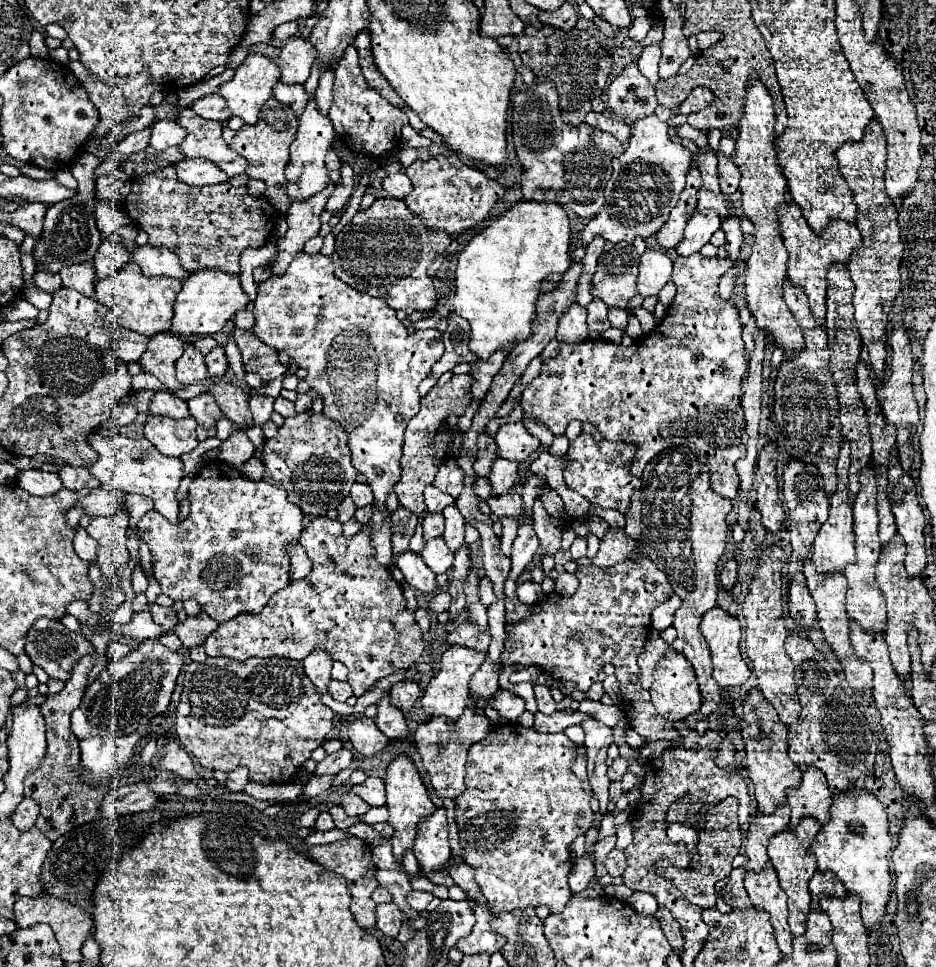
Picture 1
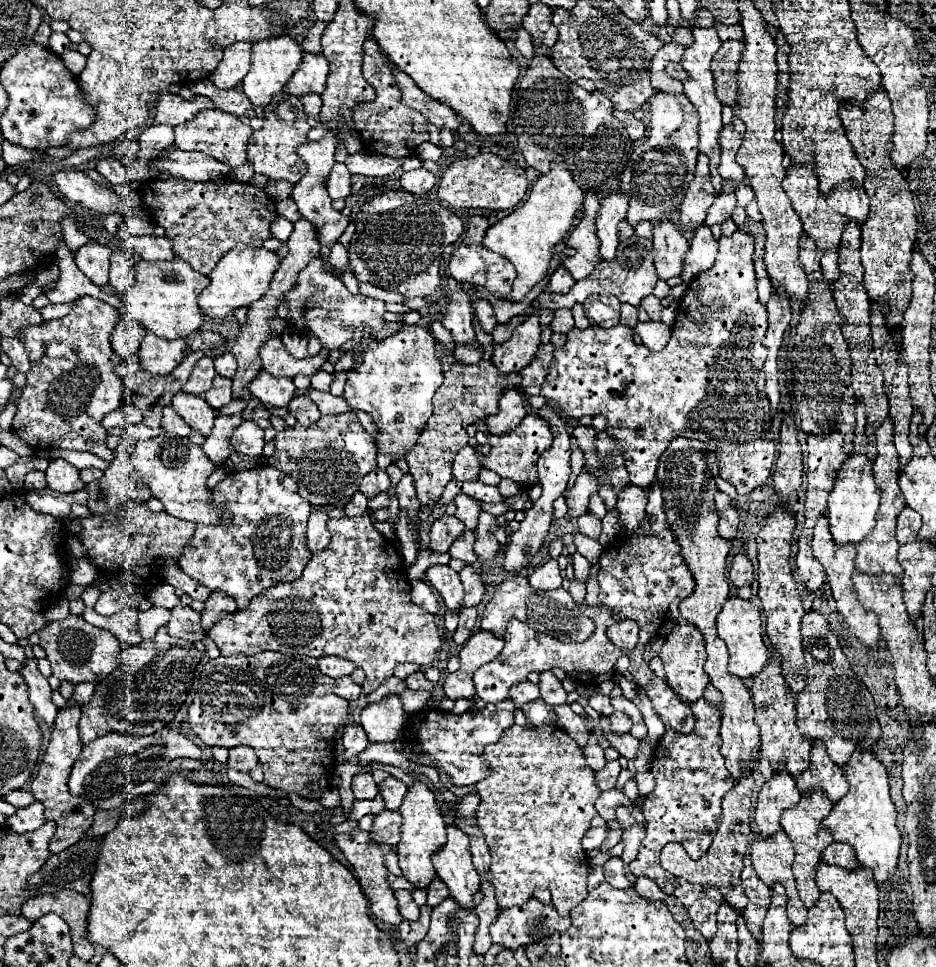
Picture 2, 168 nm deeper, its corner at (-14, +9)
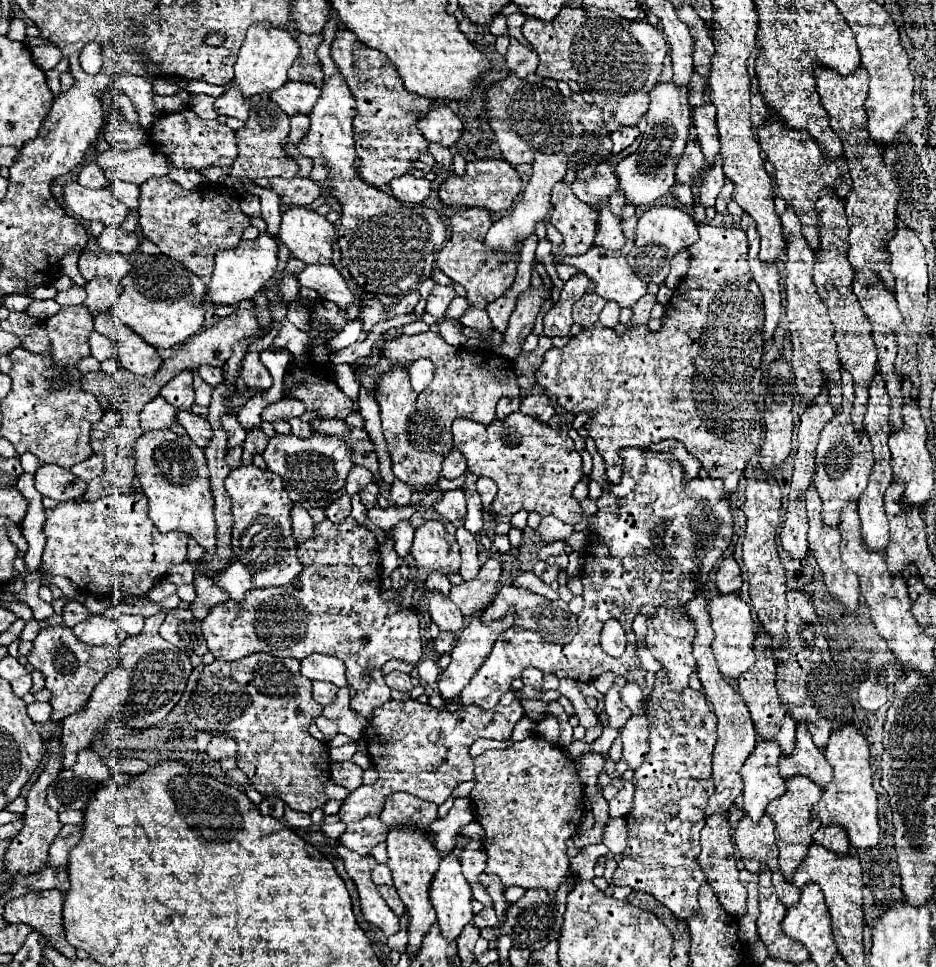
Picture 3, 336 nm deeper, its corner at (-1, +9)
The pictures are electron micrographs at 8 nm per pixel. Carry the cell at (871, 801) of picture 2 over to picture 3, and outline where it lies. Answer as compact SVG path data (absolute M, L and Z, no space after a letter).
M847 724L835 732L831 732L829 742L825 746L825 756L833 768L833 780L823 788L821 800L813 806L819 810L821 822L839 824L847 830L853 850L869 850L879 840L879 824L877 824L877 794L871 786L871 766L869 766L869 746L865 736L853 726Z

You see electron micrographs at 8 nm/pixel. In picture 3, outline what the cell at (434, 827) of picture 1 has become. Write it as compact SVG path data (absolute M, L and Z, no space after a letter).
M453 854L441 858L441 866L431 884L431 904L437 912L437 926L447 940L457 940L473 920L471 886L461 874L461 864Z

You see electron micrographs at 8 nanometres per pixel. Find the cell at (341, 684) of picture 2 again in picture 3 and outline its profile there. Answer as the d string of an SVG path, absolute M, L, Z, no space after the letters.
M313 682L313 700L321 706L329 704L335 700L337 696L337 686L335 684L327 684L327 682Z

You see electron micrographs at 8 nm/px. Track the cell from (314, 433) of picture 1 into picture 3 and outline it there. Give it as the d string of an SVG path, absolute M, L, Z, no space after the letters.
M313 432L307 440L301 440L295 434L275 434L269 440L263 458L267 468L283 480L283 486L289 492L293 504L305 506L307 510L327 508L333 502L331 496L345 486L345 478L353 468L347 442L339 436L321 436L317 432Z

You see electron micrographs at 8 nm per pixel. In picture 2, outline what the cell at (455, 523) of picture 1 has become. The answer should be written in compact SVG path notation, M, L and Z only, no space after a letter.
M458 494L454 498L454 502L456 502L456 516L466 524L466 530L476 530L478 516L482 512L478 502L472 496L466 496L466 494Z

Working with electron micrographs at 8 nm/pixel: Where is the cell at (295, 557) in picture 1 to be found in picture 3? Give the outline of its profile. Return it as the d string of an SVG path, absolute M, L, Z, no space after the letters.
M293 506L291 510L291 526L293 526L293 536L297 540L297 544L305 542L311 532L313 532L313 520L309 516L309 512L305 508L299 508L299 506Z

